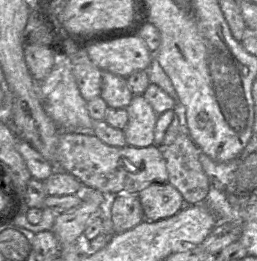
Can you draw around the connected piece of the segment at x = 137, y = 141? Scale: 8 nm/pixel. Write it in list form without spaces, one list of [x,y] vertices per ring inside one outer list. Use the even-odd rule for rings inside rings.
[[[133,95],[126,107],[128,123],[123,129],[128,146],[148,147],[154,144],[154,130],[158,114],[143,95]]]

